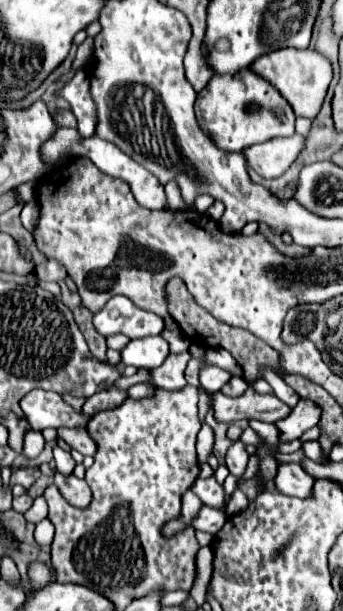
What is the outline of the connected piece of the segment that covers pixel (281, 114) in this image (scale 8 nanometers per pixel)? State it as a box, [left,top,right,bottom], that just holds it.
[194,68,294,152]

